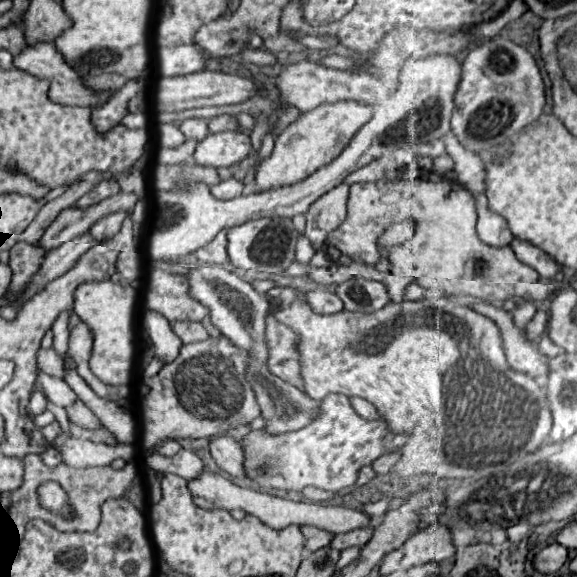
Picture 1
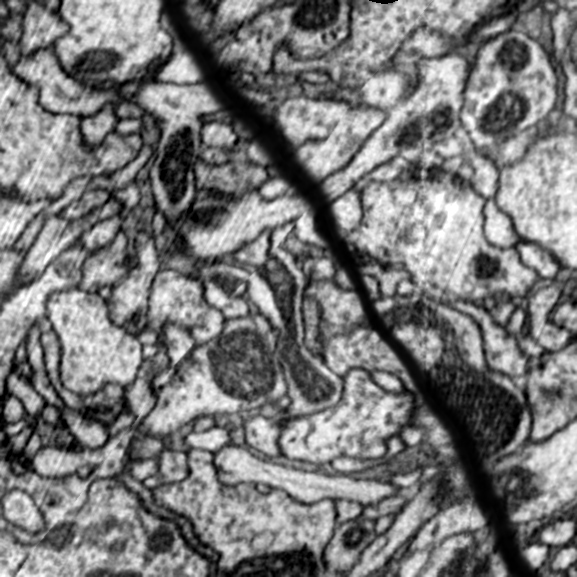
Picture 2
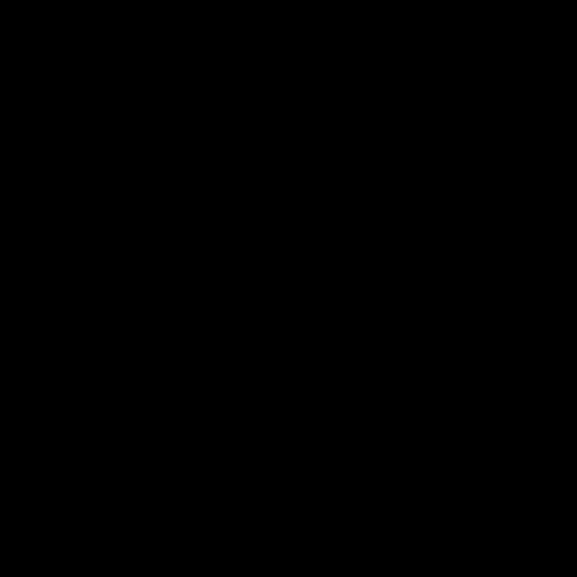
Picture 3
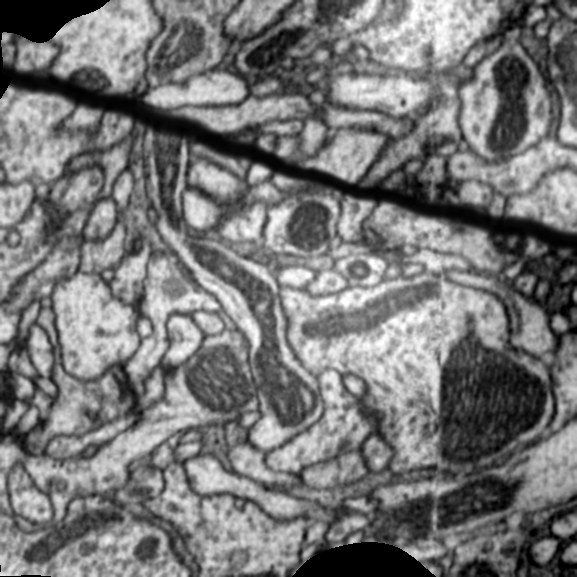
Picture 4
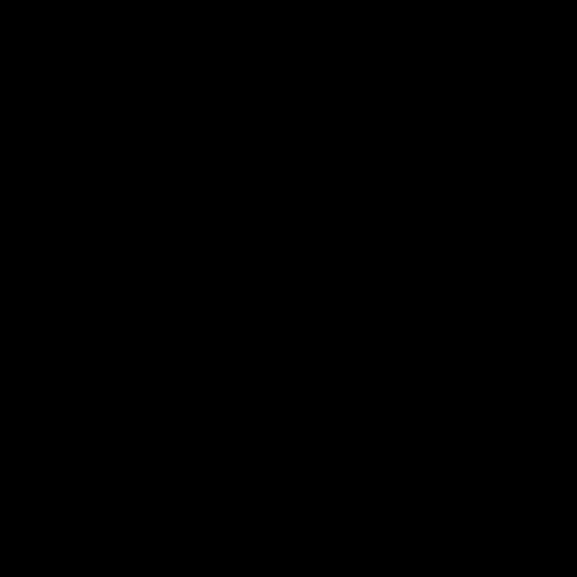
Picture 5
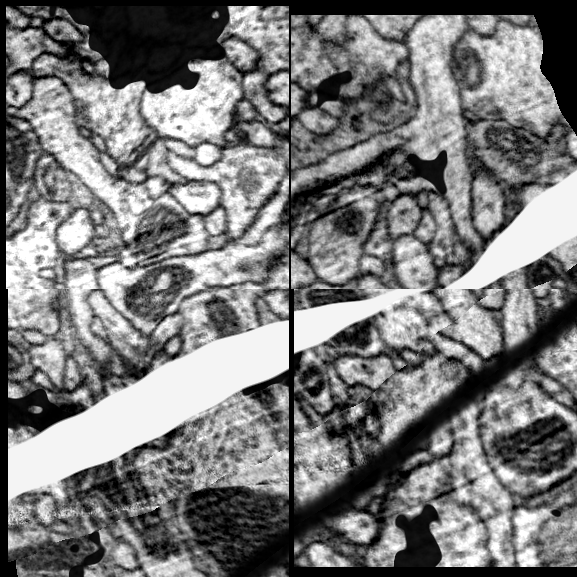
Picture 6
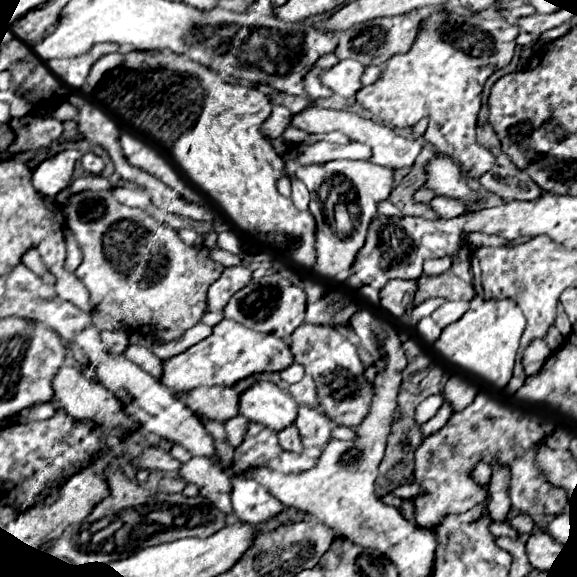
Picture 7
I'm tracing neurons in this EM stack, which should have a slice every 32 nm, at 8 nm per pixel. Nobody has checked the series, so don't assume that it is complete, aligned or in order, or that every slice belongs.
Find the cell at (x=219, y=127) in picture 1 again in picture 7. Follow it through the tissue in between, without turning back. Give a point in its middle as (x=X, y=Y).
(x=235, y=429)

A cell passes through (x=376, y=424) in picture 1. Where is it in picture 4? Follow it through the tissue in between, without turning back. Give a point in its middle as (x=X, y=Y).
(x=342, y=427)

